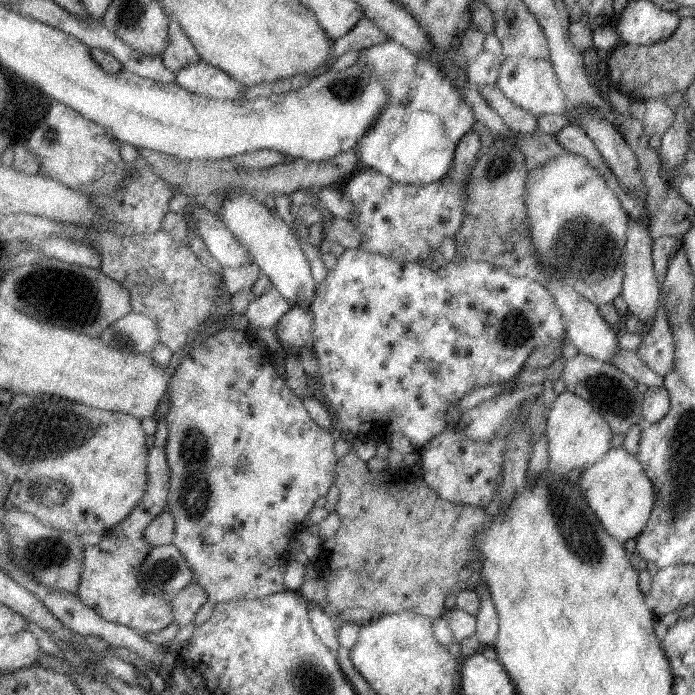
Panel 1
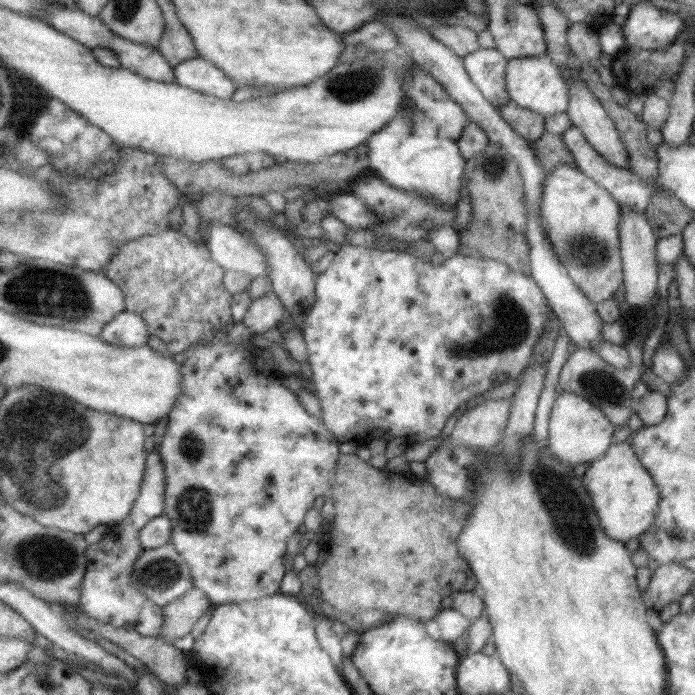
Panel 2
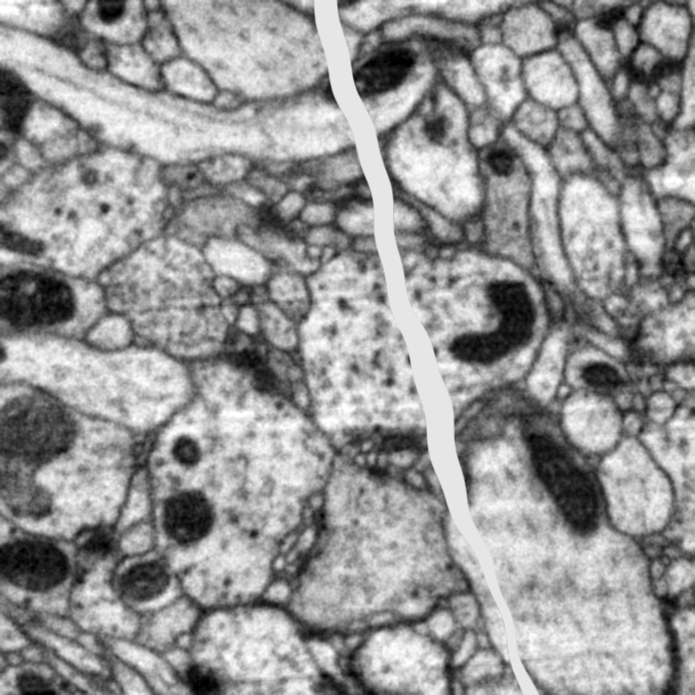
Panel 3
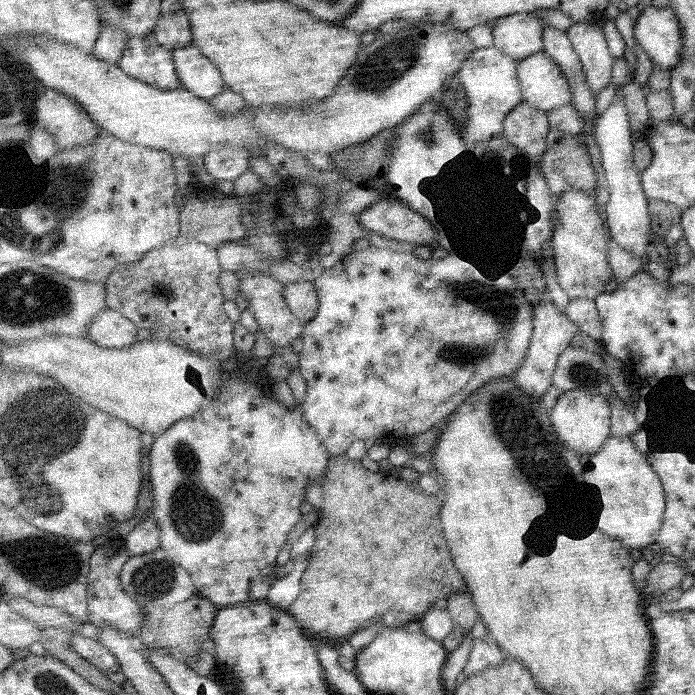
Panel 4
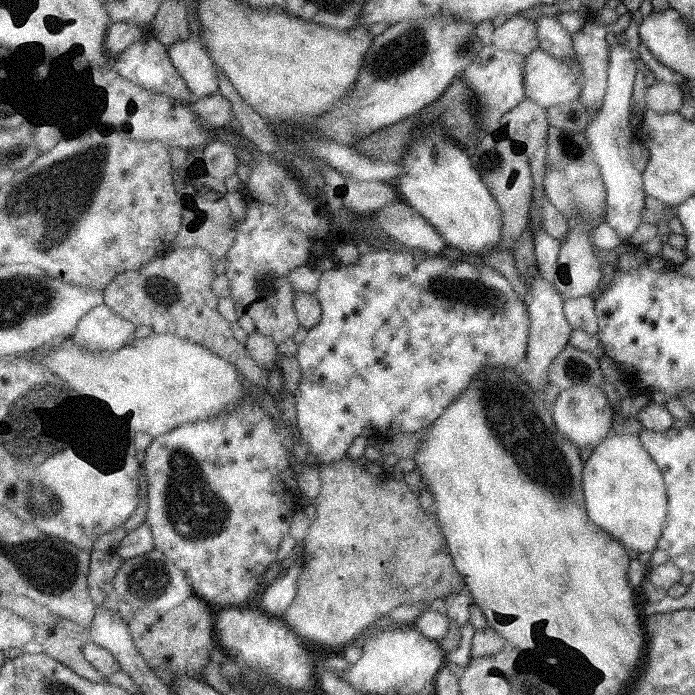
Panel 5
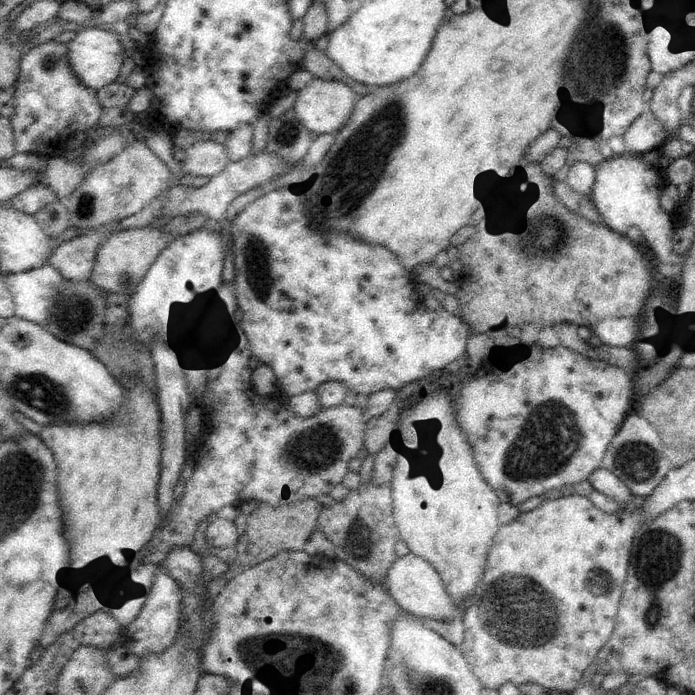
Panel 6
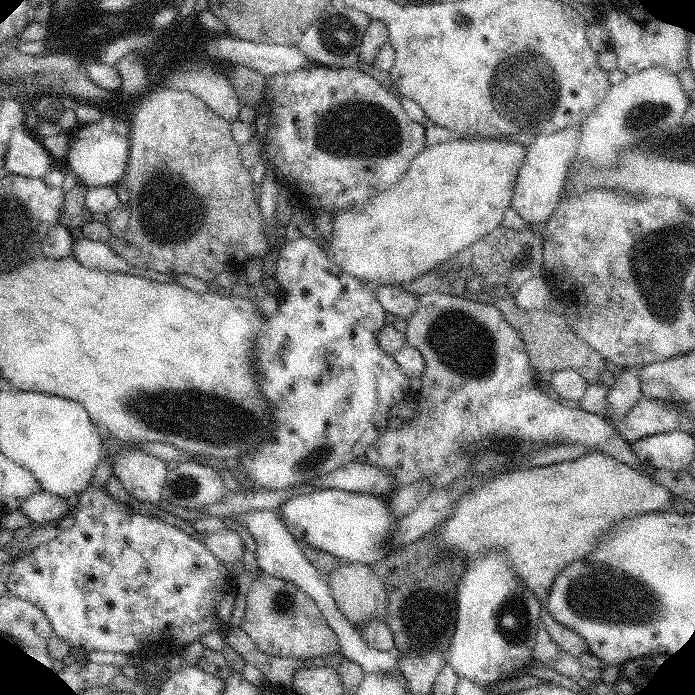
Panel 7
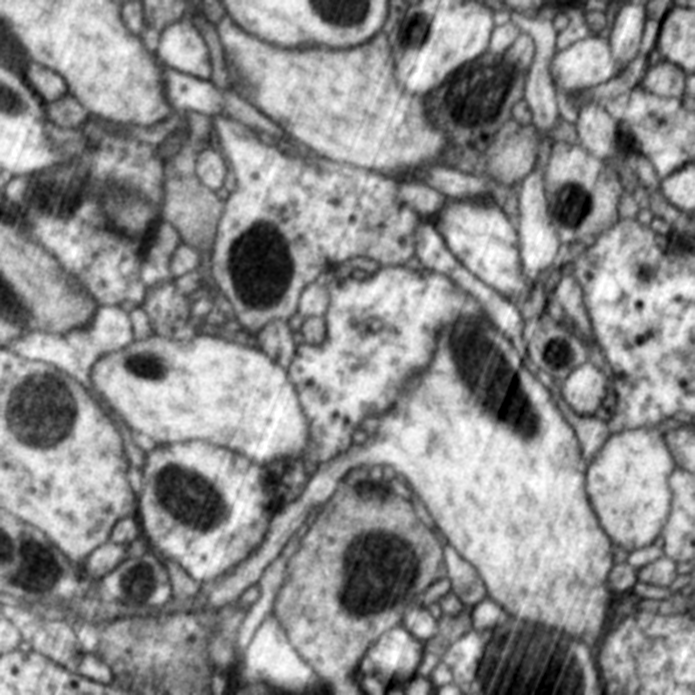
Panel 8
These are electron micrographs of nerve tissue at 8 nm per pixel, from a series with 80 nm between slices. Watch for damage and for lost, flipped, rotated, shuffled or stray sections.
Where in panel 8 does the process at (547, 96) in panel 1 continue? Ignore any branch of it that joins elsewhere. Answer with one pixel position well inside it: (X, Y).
(589, 63)

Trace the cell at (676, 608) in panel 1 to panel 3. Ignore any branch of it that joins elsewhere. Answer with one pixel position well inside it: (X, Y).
(681, 574)

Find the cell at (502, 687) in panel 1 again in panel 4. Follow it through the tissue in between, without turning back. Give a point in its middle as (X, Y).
(486, 654)

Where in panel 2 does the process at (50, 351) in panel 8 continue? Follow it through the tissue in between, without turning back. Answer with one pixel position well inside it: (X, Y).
(130, 330)

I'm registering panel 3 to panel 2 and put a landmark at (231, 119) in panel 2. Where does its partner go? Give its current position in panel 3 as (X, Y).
(219, 123)

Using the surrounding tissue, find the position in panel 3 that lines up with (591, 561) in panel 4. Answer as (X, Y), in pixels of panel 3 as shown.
(603, 557)

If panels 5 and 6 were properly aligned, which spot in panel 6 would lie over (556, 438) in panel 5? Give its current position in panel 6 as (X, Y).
(362, 121)

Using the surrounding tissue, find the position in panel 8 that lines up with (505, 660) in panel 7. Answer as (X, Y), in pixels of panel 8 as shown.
(448, 12)

